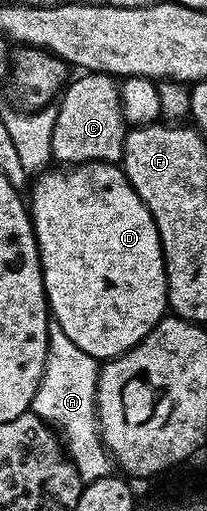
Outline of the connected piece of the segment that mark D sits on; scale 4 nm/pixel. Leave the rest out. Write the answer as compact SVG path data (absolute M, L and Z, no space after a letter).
M92 162L91 164L76 164L67 167L62 172L46 170L37 177L38 181L29 189L28 211L30 219L34 222L34 237L38 243L38 257L42 263L42 281L46 291L46 303L50 306L50 315L53 320L60 322L60 330L80 346L80 350L92 354L100 362L114 359L115 356L123 356L128 349L135 346L146 337L152 329L158 325L163 316L167 315L168 305L166 303L166 263L162 257L162 243L160 234L156 230L156 222L144 206L142 199L136 194L131 186L130 179L122 171L118 164L105 164L104 162Z

